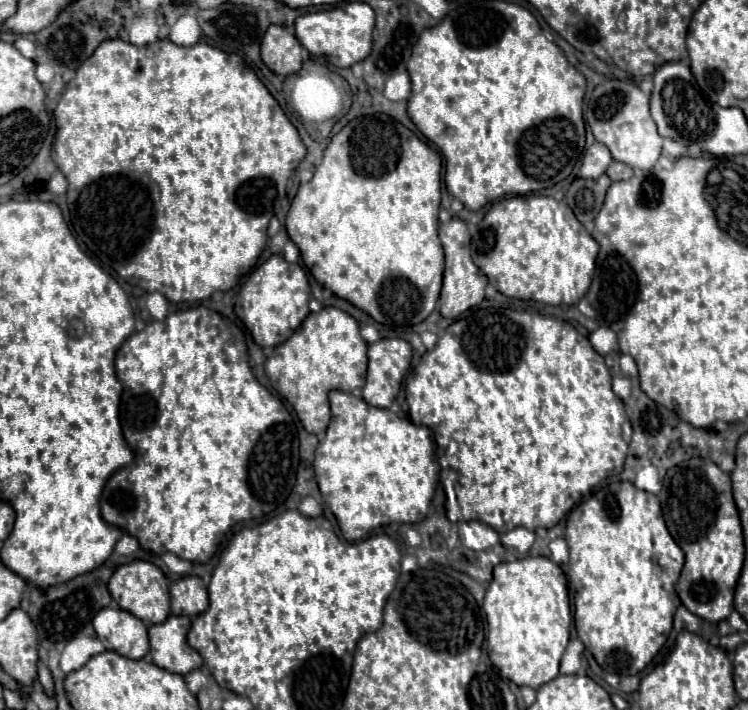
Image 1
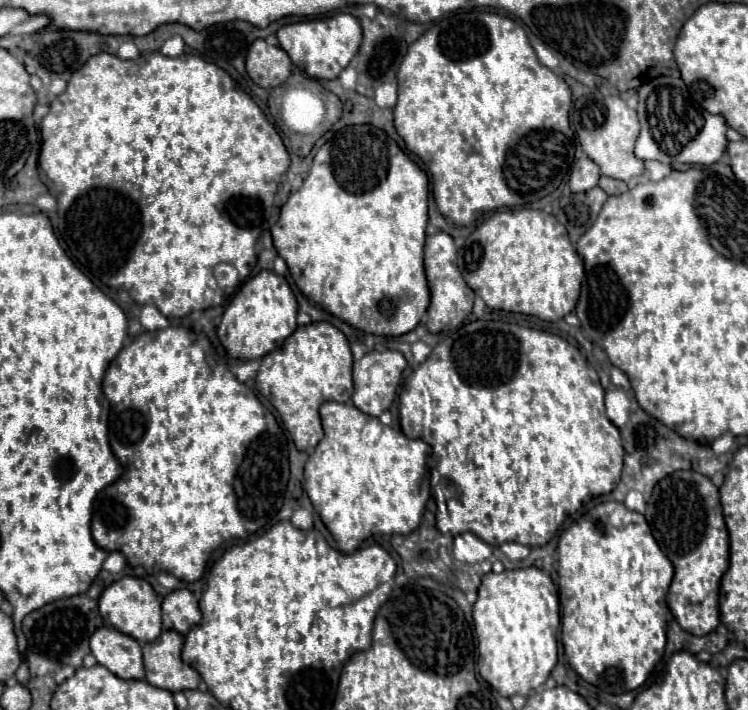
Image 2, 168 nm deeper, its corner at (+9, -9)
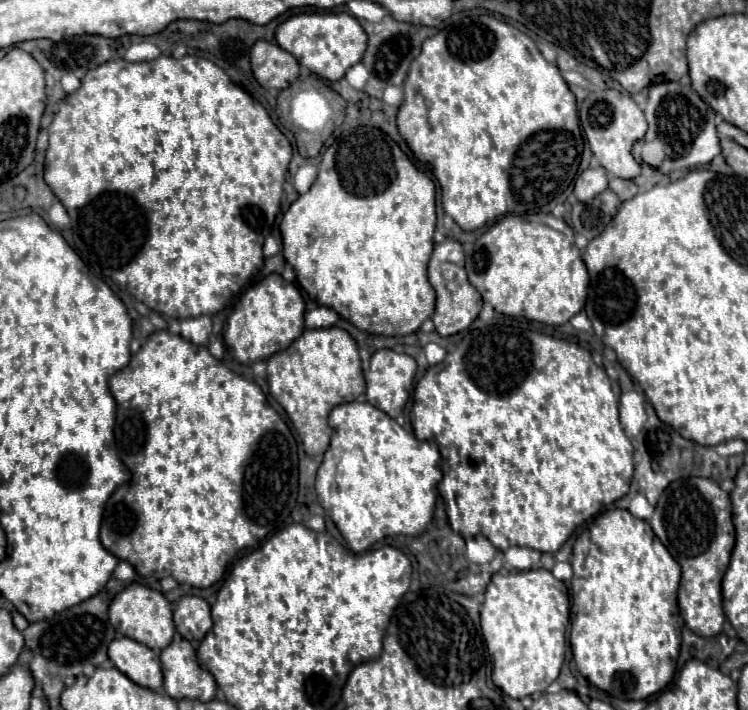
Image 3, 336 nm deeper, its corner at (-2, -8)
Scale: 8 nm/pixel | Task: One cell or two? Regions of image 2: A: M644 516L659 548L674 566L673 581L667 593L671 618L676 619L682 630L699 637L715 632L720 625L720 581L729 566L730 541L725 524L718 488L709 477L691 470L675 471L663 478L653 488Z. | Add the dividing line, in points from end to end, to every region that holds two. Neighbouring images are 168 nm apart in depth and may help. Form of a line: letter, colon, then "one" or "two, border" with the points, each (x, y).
A: one

